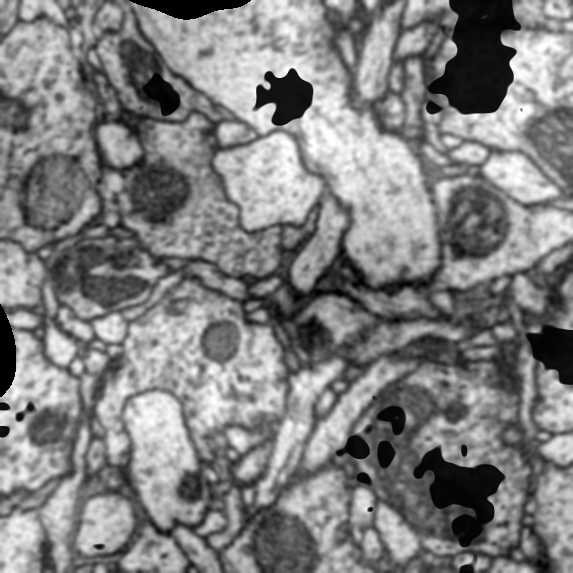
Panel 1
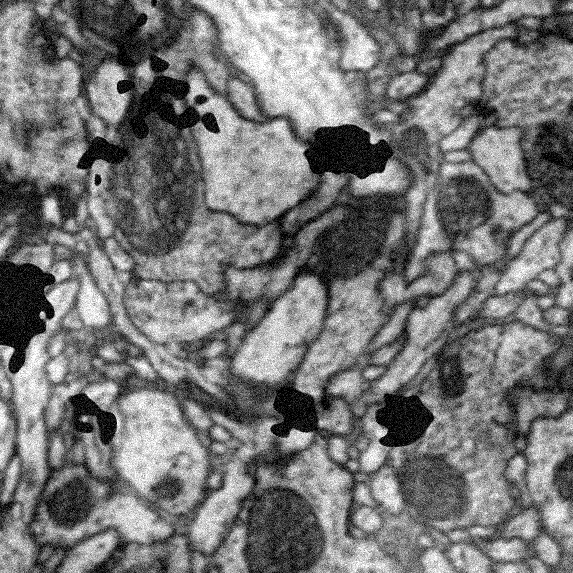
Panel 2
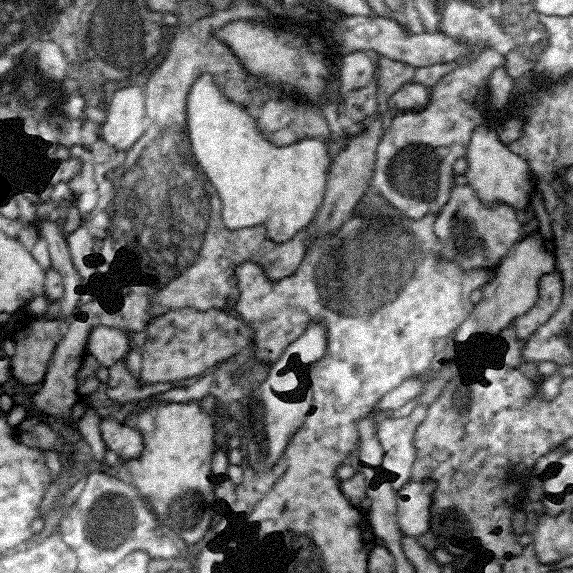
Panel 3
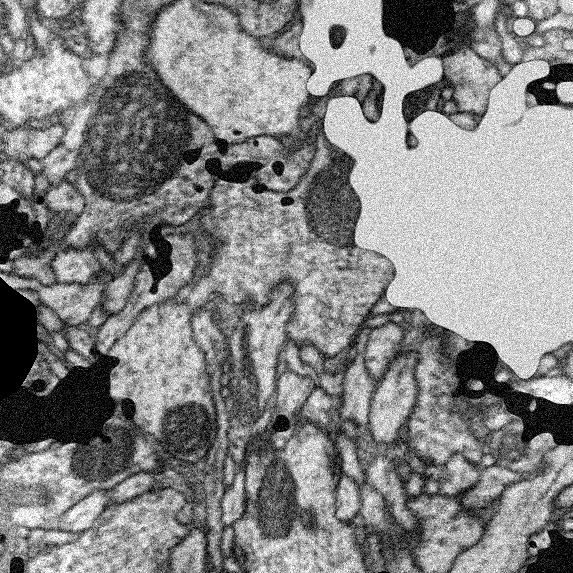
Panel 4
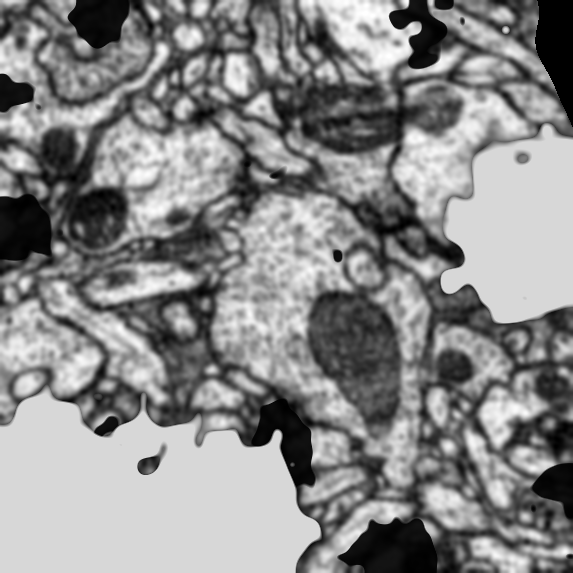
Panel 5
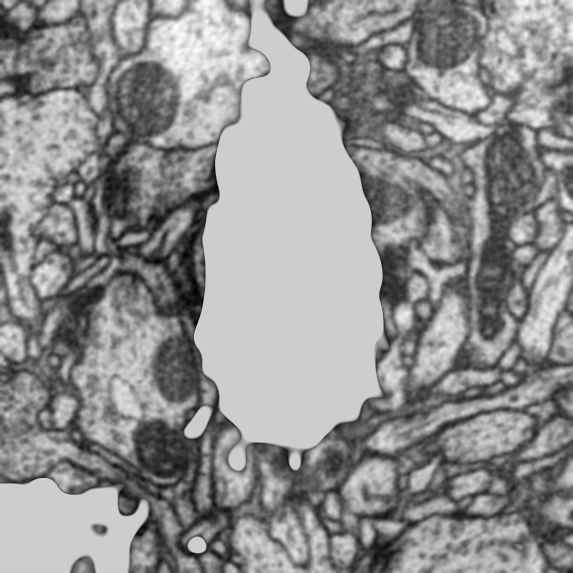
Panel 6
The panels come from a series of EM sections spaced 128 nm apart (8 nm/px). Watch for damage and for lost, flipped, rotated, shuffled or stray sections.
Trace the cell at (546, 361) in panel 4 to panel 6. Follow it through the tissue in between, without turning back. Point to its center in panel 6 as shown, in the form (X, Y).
(458, 382)

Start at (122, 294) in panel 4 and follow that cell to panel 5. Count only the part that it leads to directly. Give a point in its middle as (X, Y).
(259, 177)

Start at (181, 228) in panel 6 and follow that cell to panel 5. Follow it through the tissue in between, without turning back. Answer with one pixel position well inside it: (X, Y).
(266, 146)

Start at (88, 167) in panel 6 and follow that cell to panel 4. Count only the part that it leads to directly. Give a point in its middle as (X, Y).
(59, 162)

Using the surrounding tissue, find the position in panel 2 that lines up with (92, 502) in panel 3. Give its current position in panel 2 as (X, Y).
(52, 482)

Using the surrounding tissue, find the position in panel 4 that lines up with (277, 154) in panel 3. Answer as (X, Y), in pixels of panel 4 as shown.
(270, 91)

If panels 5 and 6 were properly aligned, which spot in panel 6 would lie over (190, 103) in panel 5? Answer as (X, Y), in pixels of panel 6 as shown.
(74, 351)

